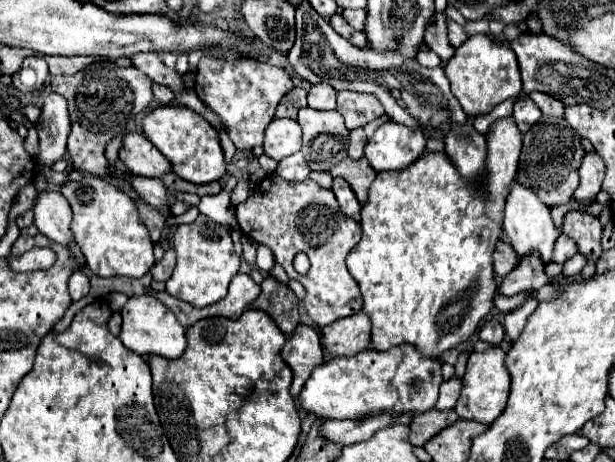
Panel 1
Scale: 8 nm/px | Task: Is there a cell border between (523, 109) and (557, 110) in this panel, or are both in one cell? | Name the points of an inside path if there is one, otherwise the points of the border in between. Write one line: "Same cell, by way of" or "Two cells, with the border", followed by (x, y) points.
Two cells, with the border (528, 94), (528, 96), (537, 104), (537, 107), (539, 107), (539, 109), (542, 111), (542, 114)

